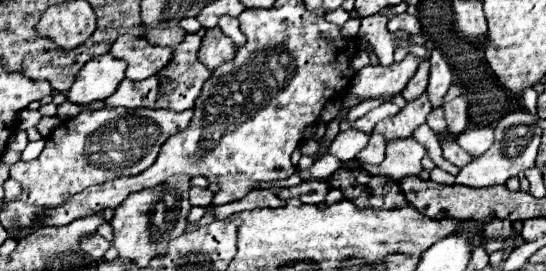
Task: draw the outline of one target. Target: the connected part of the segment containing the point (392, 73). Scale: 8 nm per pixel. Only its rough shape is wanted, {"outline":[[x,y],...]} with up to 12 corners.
{"outline":[[420,58],[362,68],[350,86],[358,98],[400,94]]}

